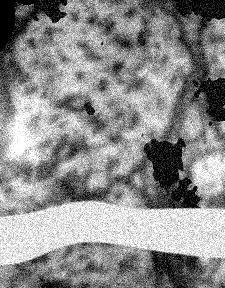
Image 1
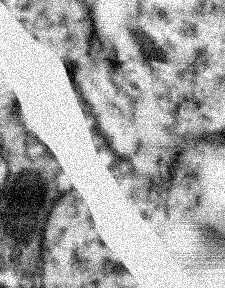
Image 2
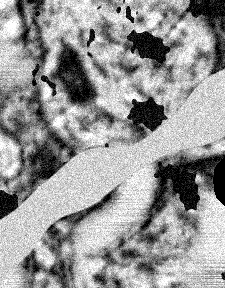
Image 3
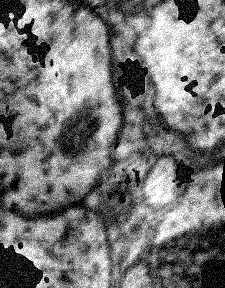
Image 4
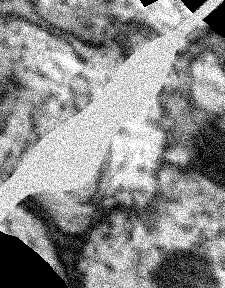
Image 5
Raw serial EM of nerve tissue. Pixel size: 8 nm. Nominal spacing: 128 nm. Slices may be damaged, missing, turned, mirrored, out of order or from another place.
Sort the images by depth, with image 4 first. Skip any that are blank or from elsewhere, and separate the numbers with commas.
4, 3, 2, 1, 5

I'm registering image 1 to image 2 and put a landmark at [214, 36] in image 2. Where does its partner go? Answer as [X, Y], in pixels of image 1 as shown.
[85, 80]

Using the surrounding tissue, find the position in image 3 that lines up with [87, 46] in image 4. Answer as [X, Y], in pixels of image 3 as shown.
[71, 19]

